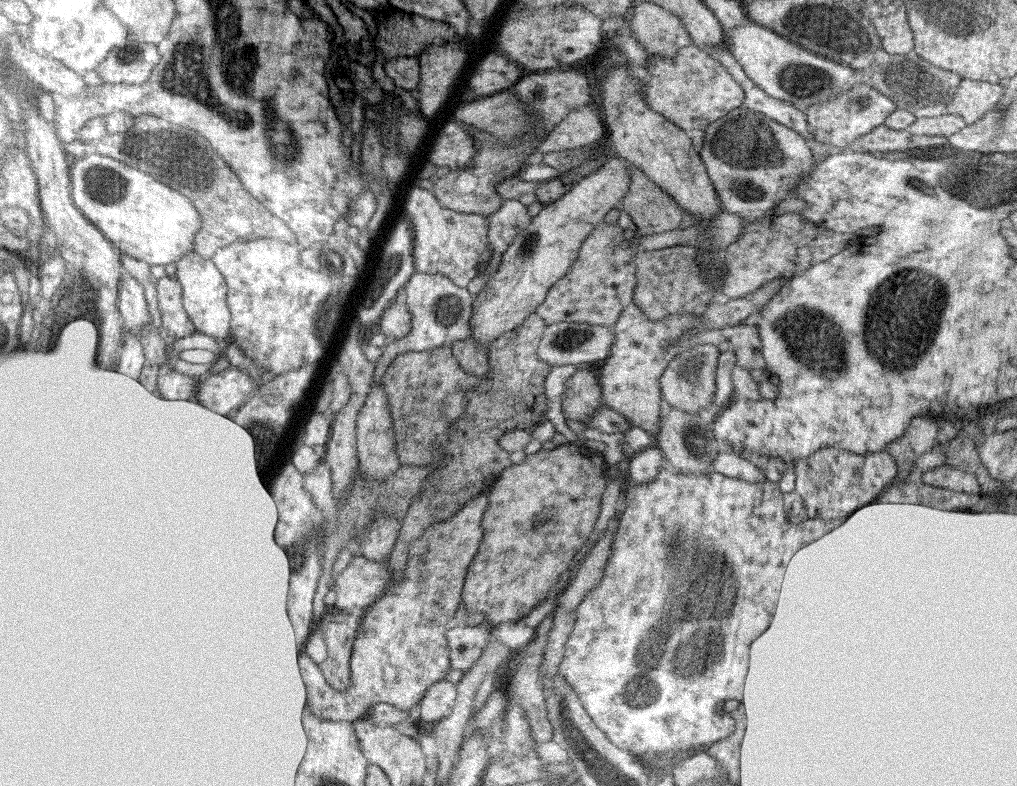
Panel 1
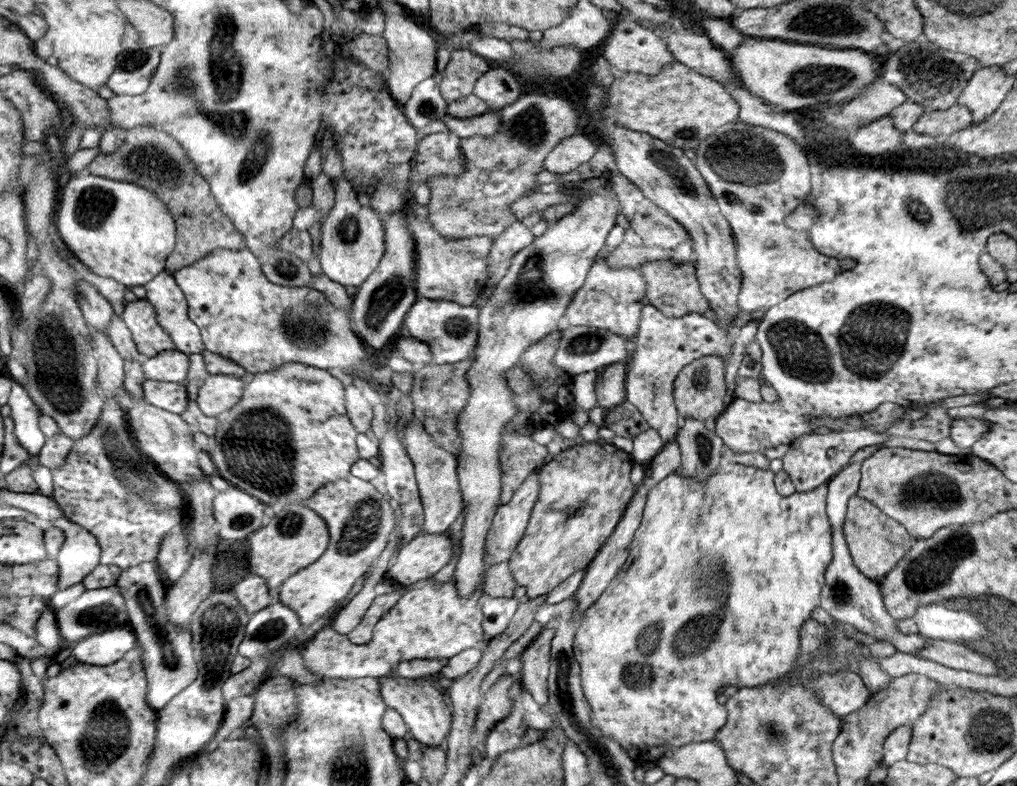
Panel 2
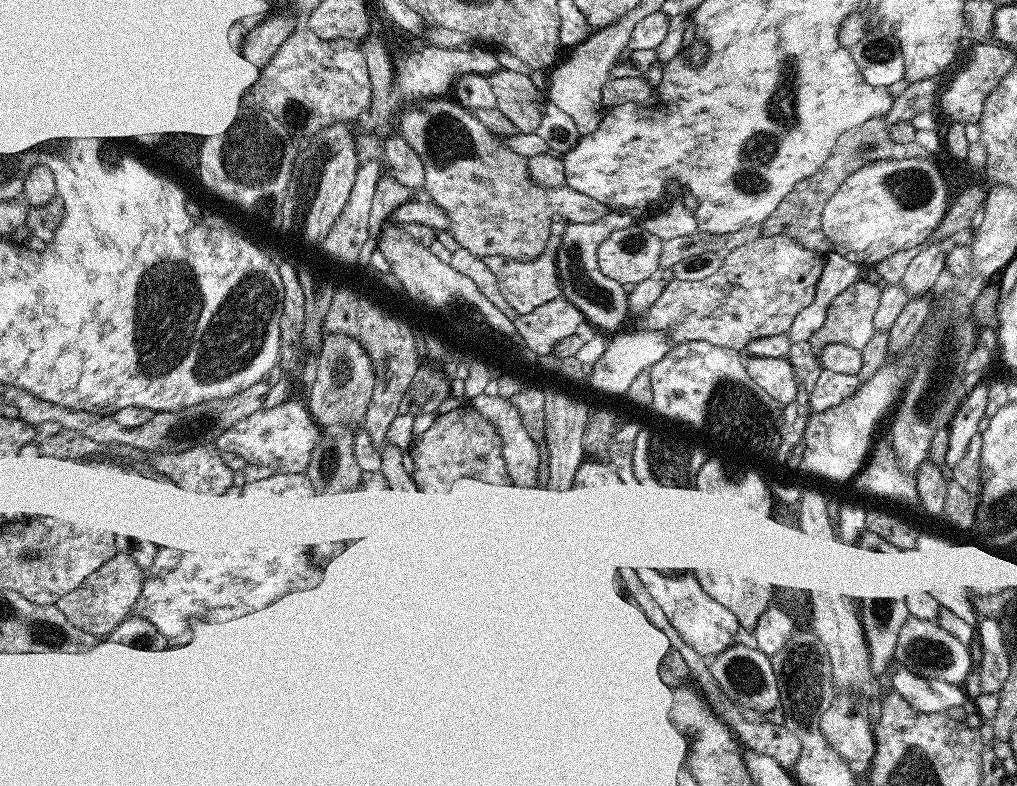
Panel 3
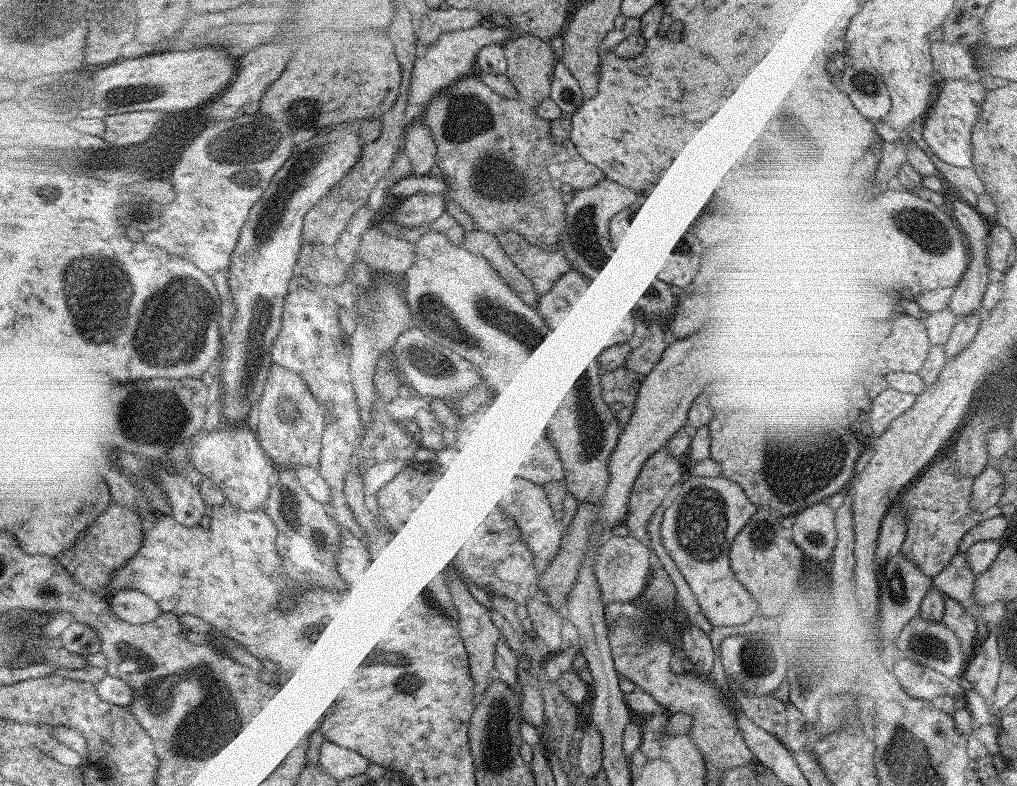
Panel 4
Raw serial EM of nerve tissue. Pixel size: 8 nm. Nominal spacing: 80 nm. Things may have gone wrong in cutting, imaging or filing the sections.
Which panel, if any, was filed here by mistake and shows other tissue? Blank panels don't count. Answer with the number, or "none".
none

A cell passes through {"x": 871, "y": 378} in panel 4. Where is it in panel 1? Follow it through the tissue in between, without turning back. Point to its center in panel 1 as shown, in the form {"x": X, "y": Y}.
{"x": 175, "y": 318}

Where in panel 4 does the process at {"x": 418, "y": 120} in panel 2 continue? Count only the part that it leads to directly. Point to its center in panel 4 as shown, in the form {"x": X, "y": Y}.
{"x": 564, "y": 92}

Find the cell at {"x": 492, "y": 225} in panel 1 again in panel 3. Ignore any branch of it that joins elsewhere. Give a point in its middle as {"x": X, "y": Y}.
{"x": 462, "y": 262}

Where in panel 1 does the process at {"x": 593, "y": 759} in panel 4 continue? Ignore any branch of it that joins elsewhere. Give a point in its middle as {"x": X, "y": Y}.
{"x": 401, "y": 757}

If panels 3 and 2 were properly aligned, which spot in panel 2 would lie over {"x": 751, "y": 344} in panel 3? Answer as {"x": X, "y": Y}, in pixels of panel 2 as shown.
{"x": 247, "y": 363}

